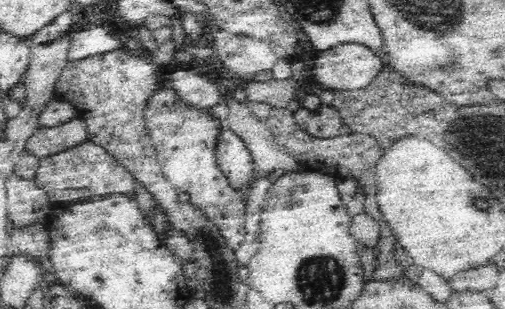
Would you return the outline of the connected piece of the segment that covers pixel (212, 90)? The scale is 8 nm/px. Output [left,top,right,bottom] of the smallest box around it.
[168,71,220,109]

